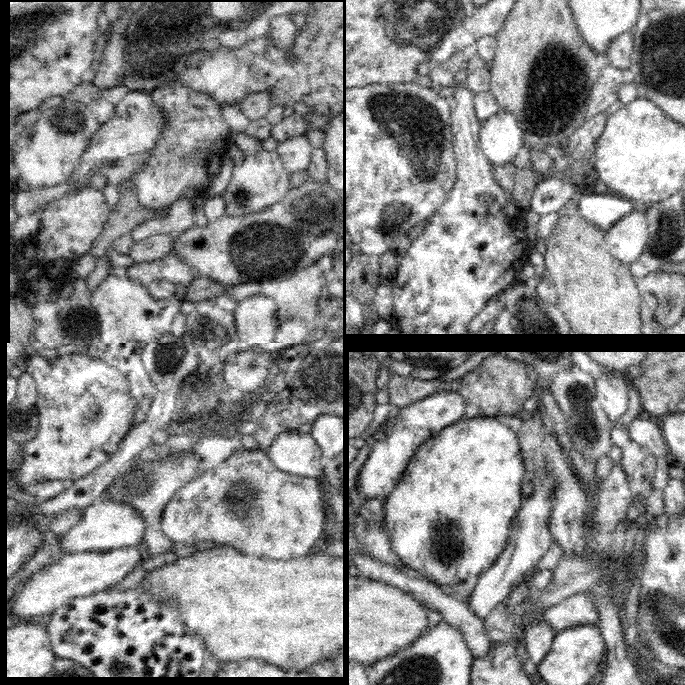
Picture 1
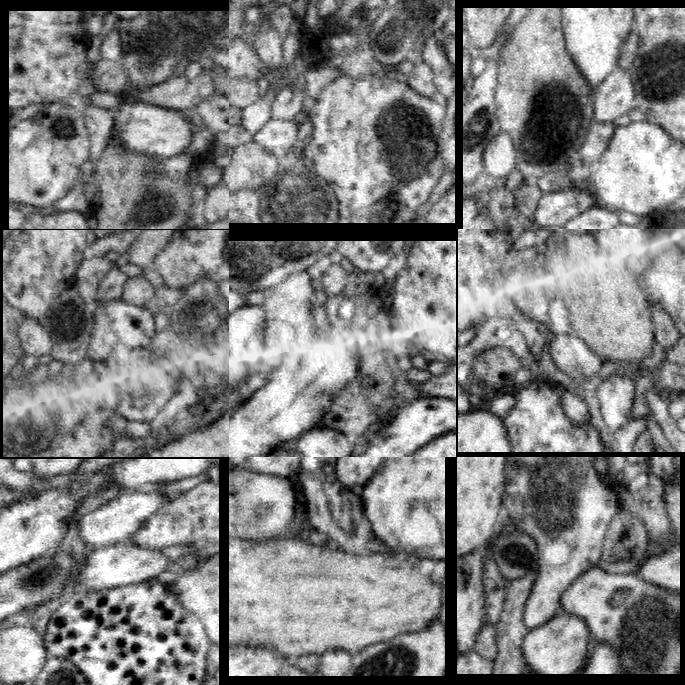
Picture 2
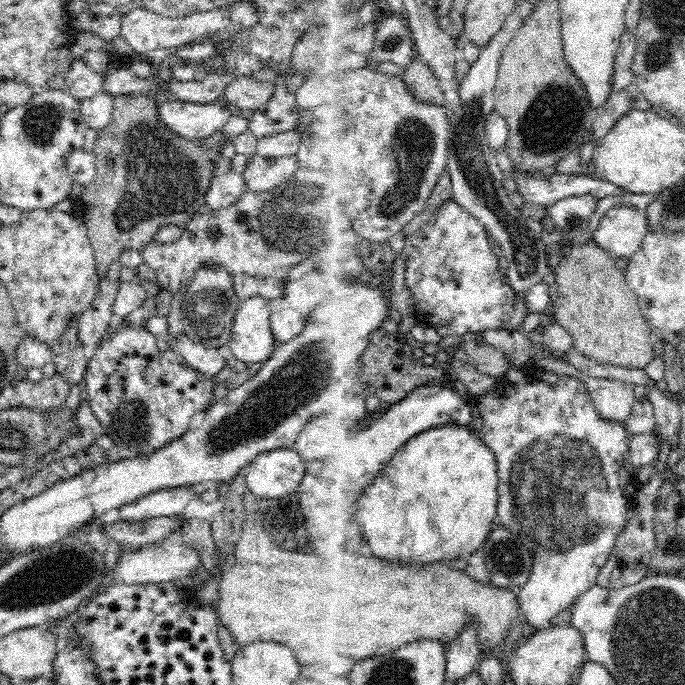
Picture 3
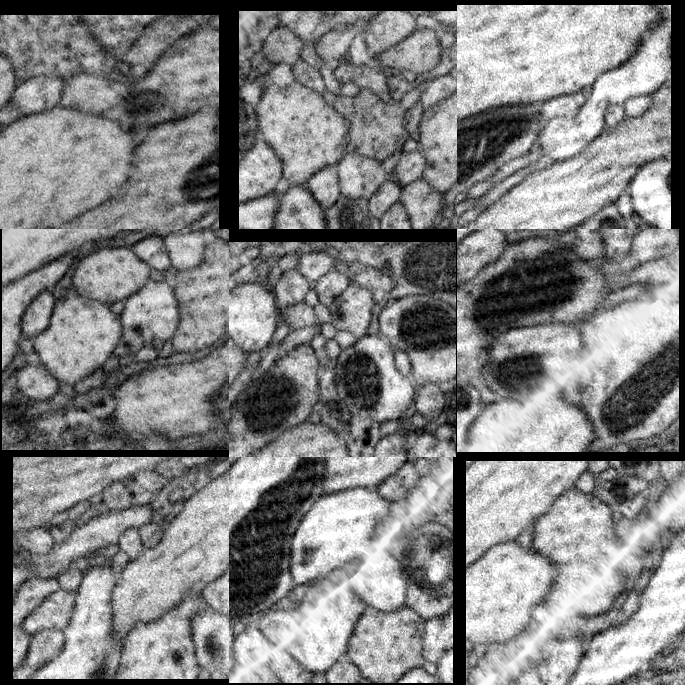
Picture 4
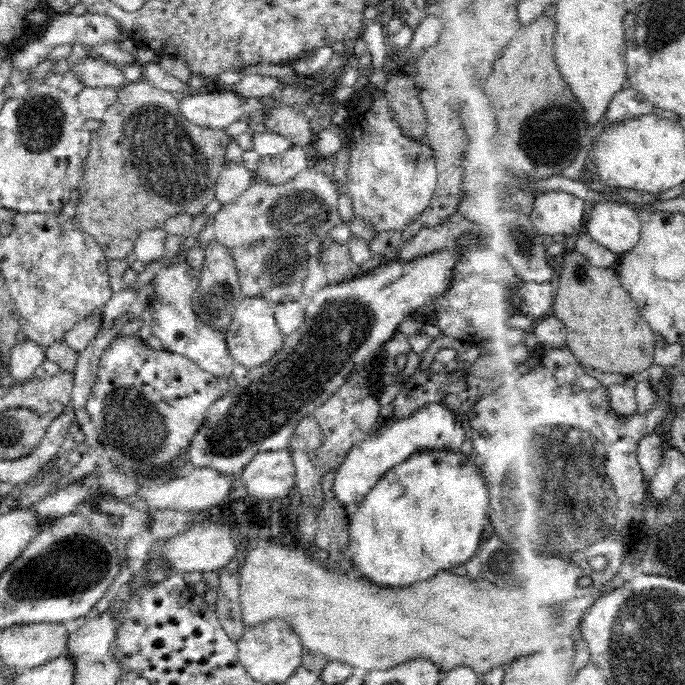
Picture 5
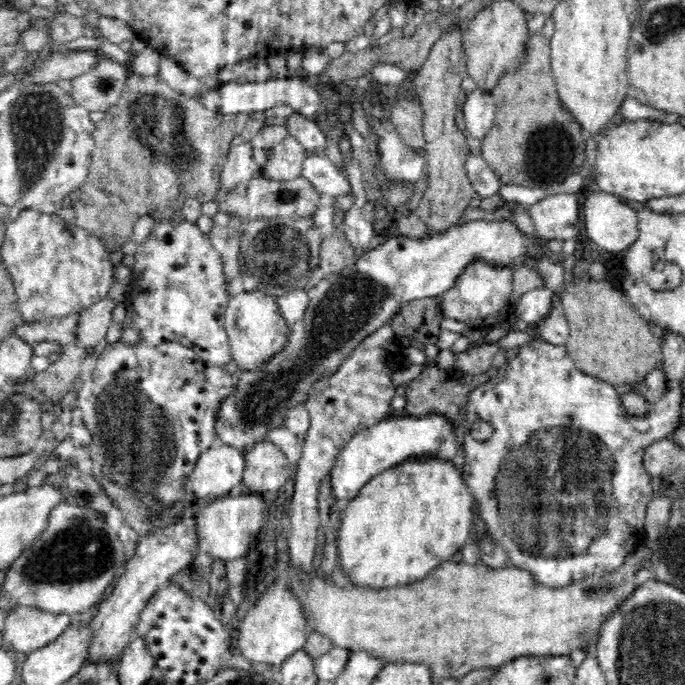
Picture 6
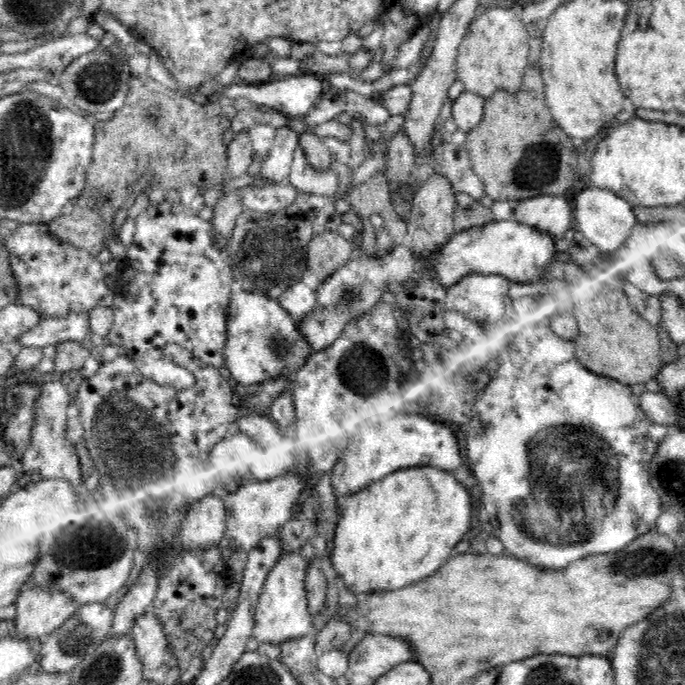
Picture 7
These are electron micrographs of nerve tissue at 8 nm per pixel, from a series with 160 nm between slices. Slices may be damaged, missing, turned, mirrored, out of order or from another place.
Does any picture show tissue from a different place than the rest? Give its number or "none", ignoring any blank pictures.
4

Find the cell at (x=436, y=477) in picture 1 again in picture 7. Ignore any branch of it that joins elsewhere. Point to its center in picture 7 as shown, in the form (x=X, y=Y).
(x=400, y=529)

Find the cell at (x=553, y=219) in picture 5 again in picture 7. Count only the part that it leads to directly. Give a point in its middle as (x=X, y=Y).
(x=551, y=214)

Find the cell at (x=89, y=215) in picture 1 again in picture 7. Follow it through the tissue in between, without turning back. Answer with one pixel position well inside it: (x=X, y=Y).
(x=58, y=280)

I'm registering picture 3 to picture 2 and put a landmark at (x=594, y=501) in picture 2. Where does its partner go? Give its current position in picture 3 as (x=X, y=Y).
(x=595, y=507)

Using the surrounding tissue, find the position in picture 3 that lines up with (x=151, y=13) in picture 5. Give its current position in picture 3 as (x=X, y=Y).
(x=150, y=14)

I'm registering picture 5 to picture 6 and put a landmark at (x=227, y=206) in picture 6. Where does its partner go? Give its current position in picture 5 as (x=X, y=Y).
(x=228, y=212)

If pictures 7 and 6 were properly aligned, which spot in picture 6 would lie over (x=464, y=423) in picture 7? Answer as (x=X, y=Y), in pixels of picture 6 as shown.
(x=458, y=426)

